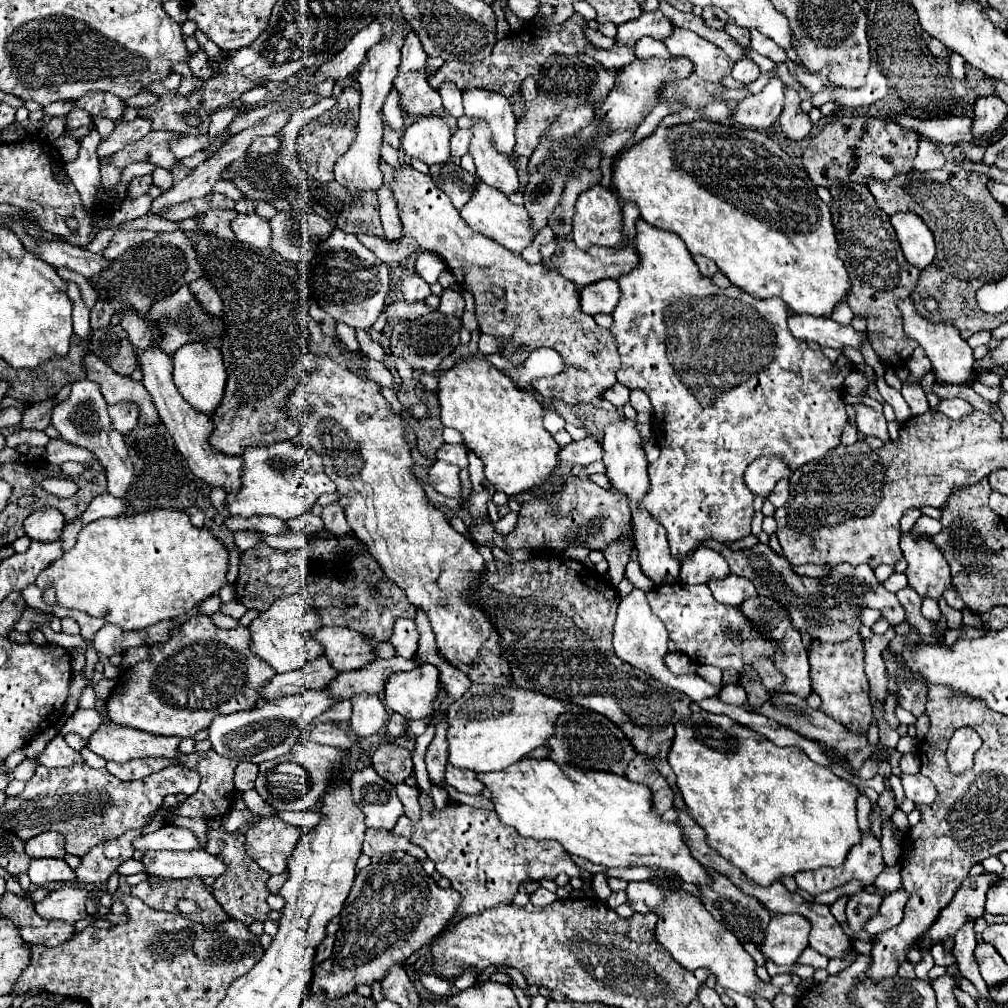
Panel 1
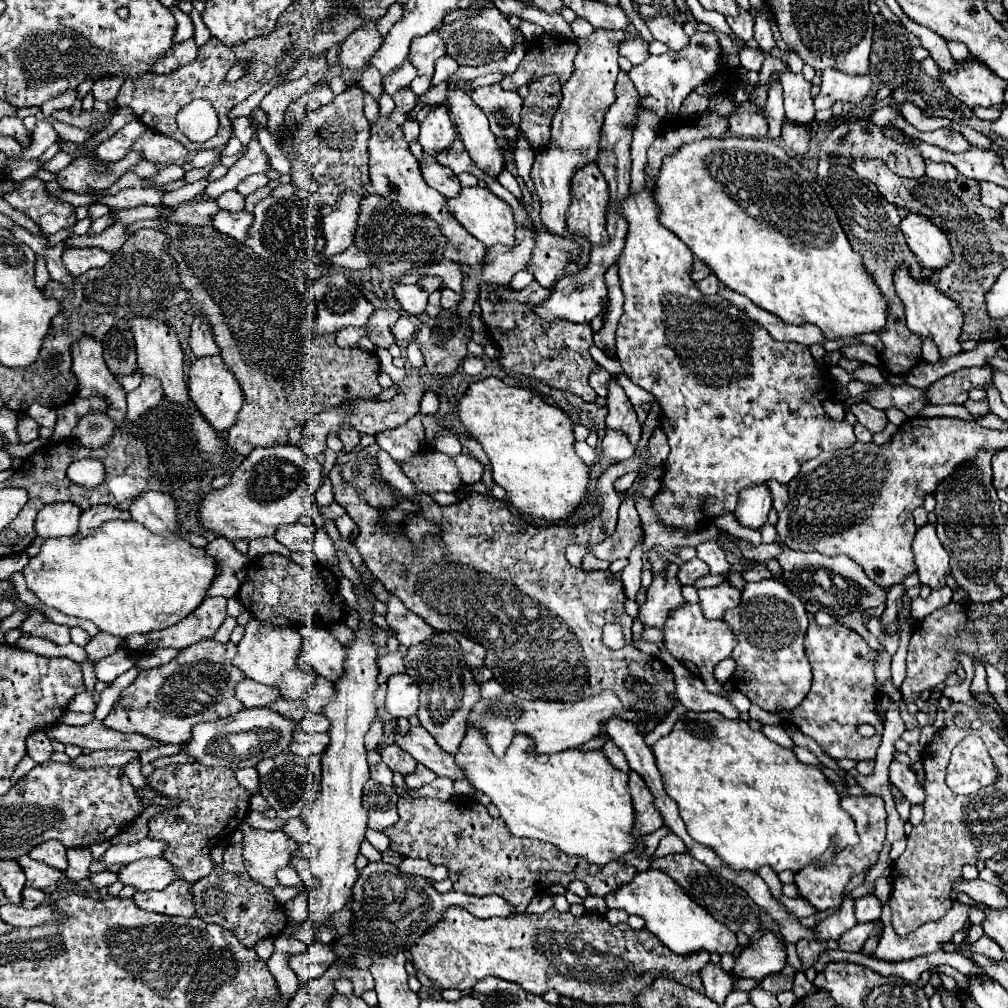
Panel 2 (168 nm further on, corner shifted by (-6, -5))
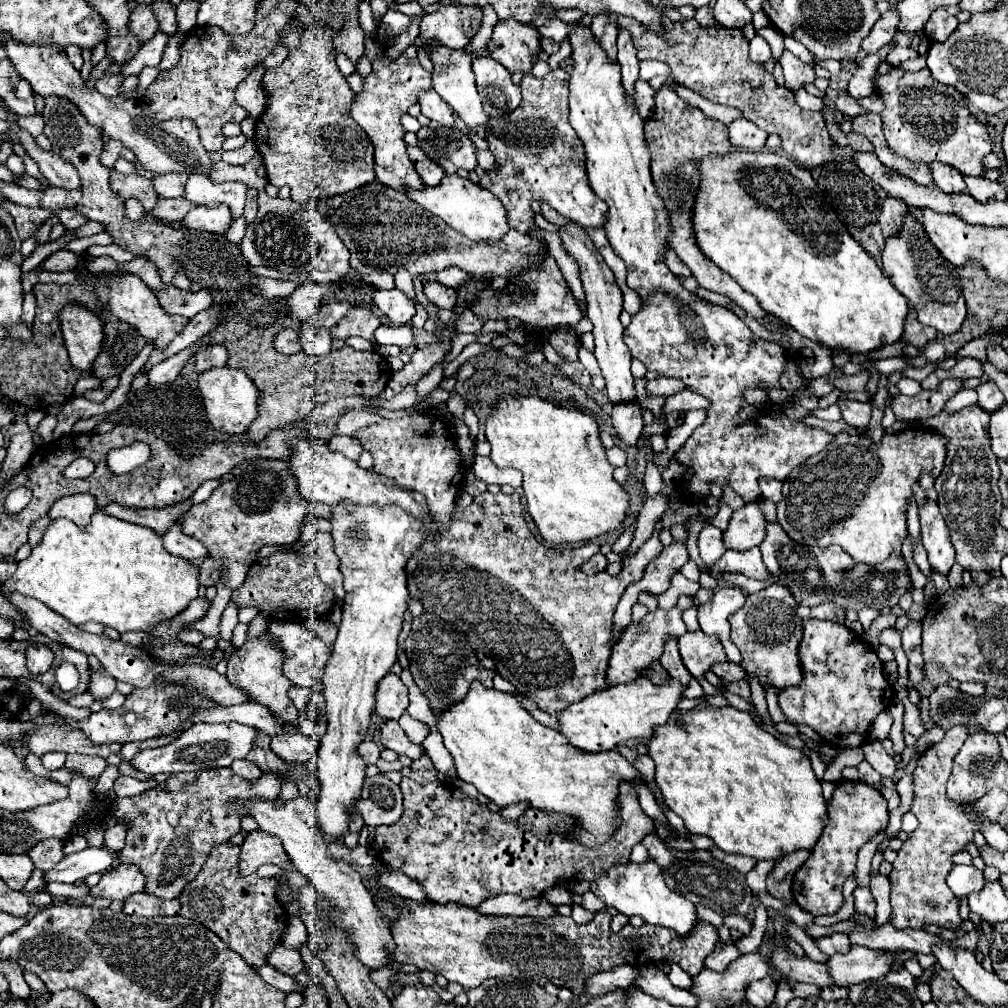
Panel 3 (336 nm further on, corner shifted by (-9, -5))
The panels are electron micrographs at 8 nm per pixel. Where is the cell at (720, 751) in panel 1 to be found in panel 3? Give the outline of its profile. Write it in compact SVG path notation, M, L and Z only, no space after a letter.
M694 706L692 710L676 710L664 726L654 728L654 738L646 746L656 762L656 782L666 806L684 820L688 832L712 838L726 854L776 860L796 850L812 850L828 824L826 800L810 760L802 750L784 744L756 726L748 712L740 712L732 706Z

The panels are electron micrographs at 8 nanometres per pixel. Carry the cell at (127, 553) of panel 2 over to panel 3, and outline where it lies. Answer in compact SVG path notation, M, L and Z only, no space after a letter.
M94 512L92 522L86 528L80 528L64 518L52 520L42 542L32 548L32 554L18 564L14 576L4 582L4 594L20 592L36 598L76 626L84 622L100 622L104 626L112 626L120 634L130 630L148 632L156 624L178 616L178 612L188 608L188 604L198 598L198 576L200 566L168 554L162 546L160 534L152 532L152 528L130 524L114 516L106 516L104 512Z

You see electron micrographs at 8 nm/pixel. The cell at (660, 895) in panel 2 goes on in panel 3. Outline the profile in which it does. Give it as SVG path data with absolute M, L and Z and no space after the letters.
M652 860L646 864L628 864L628 866L610 868L604 876L590 882L590 890L598 898L602 898L606 902L606 906L612 906L626 916L640 916L648 924L658 924L658 926L670 928L678 936L690 934L698 922L696 906L690 900L672 892L664 884L664 876L660 872L660 866Z

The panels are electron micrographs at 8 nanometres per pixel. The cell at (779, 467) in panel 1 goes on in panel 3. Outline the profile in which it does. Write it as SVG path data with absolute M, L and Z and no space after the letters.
M750 502L734 510L728 530L724 532L726 548L748 550L752 546L758 546L764 540L764 524L766 516L760 508L760 502Z

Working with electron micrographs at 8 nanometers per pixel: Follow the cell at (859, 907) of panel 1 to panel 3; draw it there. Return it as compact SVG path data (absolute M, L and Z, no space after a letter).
M856 888L854 890L854 900L856 900L856 912L872 920L874 910L876 910L876 902L870 894L870 888Z

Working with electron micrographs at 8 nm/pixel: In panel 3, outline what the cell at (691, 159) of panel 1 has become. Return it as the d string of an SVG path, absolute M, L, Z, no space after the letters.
M748 150L746 152L728 152L724 156L704 156L704 158L696 160L696 168L700 170L700 184L698 184L696 200L694 200L694 208L692 208L692 228L694 228L698 248L710 262L720 266L722 272L730 274L746 292L754 294L766 312L772 312L772 316L778 316L780 320L788 322L788 326L792 326L802 336L806 336L814 342L820 342L832 350L848 348L856 354L866 354L874 348L880 348L884 344L894 344L900 340L902 328L904 328L904 318L908 312L908 300L892 286L888 276L876 266L876 262L866 254L866 250L848 234L848 230L838 220L836 212L826 202L816 180L812 178L812 174L806 168L800 168L798 164L794 164L792 160L788 160L786 156L782 156L778 152L748 152Z

